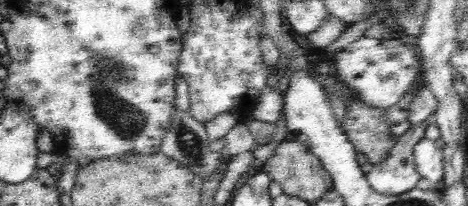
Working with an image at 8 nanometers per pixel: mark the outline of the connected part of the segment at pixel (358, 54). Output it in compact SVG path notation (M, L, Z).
M364 36L347 45L345 50L335 54L337 76L353 90L356 98L367 106L388 109L397 104L421 72L420 59L405 39L381 40Z

